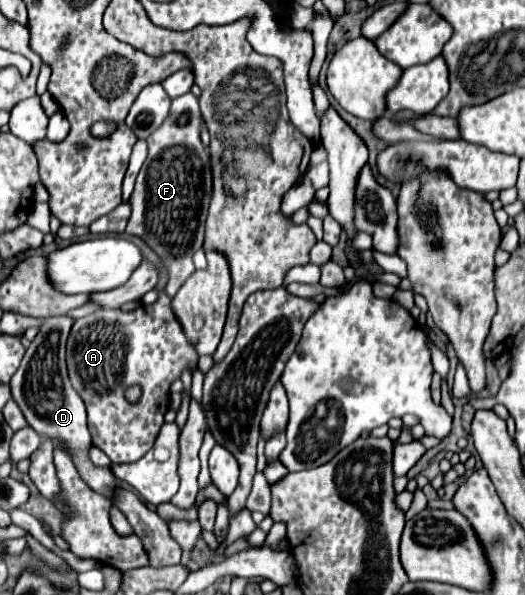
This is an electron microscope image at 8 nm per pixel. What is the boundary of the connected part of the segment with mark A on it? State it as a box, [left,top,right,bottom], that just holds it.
[67,291,197,463]

